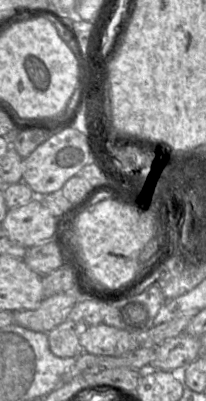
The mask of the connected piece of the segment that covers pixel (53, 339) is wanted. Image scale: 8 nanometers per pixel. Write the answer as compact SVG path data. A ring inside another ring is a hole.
M66 319L59 326L47 333L51 352L59 358L77 357L82 351L80 336L89 326Z

